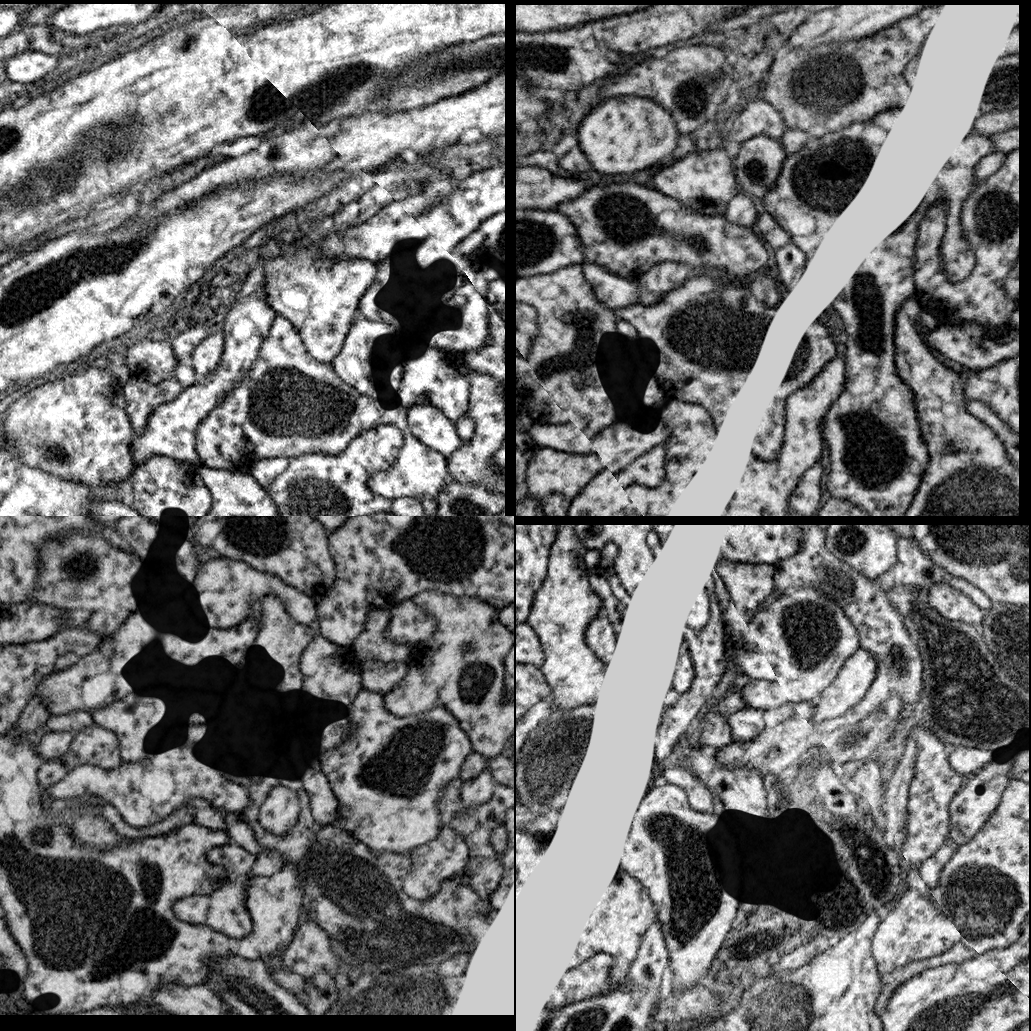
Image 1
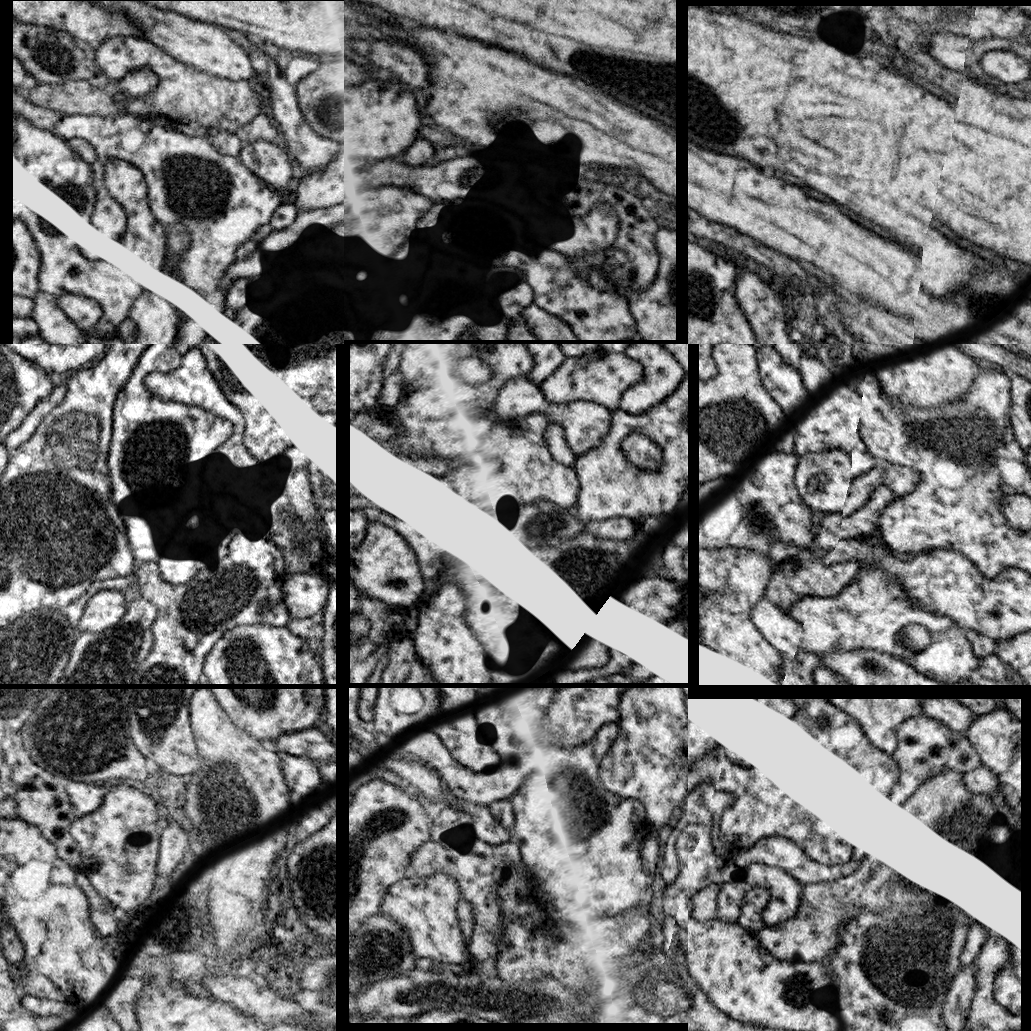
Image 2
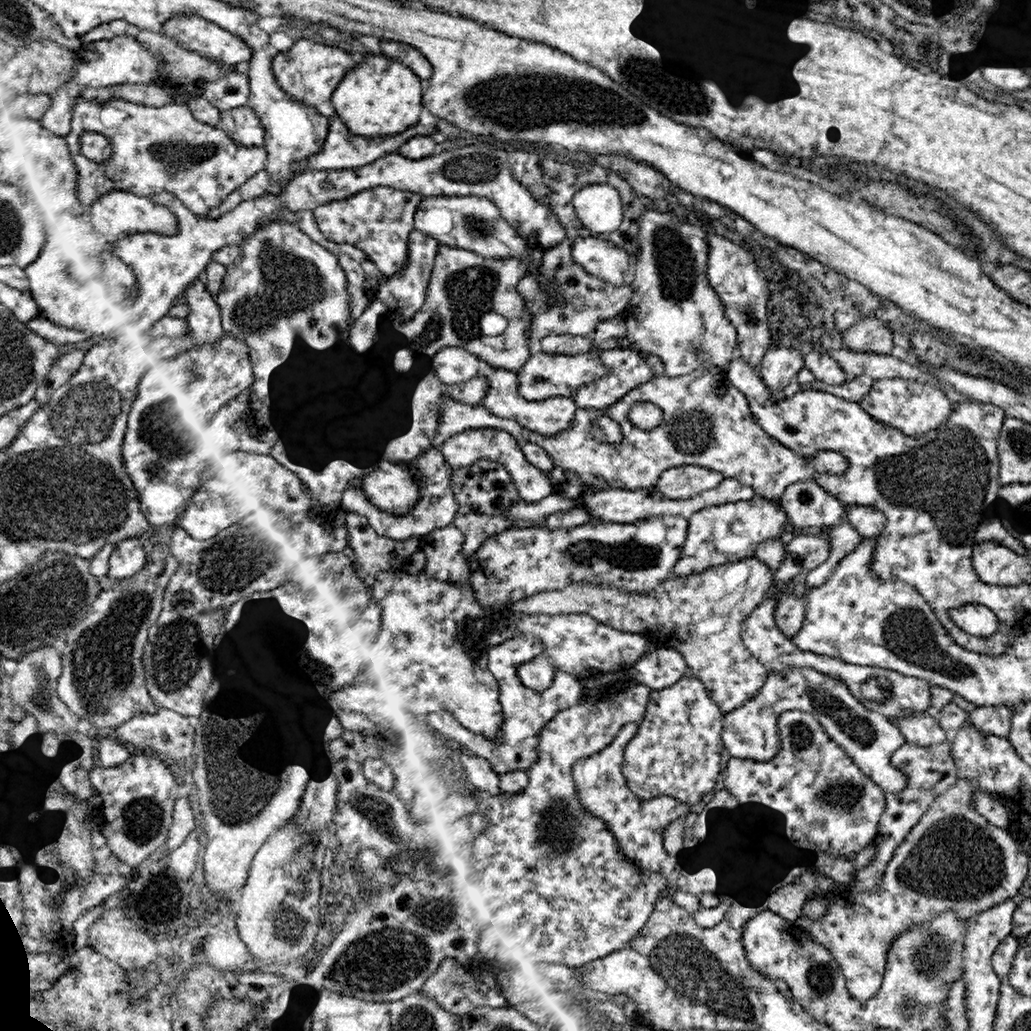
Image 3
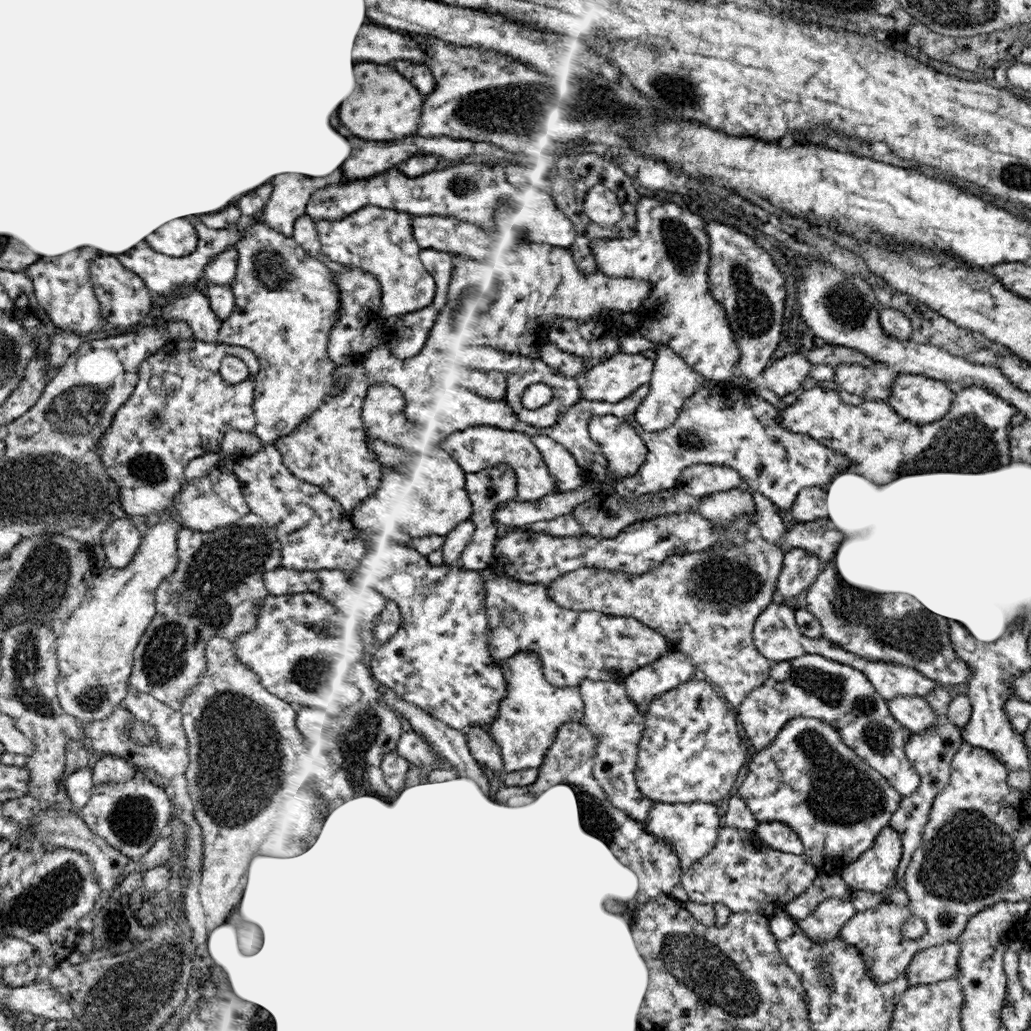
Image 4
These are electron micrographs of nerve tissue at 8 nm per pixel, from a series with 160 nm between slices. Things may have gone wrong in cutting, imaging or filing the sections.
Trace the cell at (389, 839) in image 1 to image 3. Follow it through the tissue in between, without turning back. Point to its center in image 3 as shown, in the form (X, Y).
(639, 825)

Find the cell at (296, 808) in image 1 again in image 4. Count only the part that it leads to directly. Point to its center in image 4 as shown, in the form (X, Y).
(743, 875)

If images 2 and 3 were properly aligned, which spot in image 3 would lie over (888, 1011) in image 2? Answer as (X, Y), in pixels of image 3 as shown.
(908, 1002)

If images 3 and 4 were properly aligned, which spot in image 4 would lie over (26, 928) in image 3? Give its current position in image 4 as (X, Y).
(18, 928)

